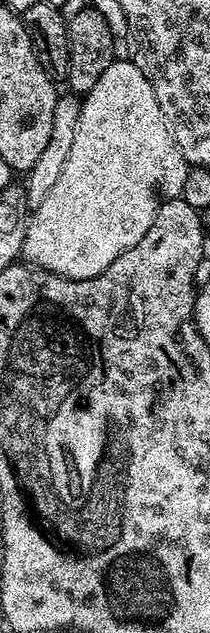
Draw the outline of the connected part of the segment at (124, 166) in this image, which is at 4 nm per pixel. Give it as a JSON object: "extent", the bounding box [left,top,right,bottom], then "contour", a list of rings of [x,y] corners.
{"extent":[23,58,190,279],"contour":[[[131,58],[116,59],[110,65],[110,69],[106,69],[106,73],[102,73],[102,77],[98,77],[98,85],[94,85],[94,89],[90,89],[83,96],[78,113],[78,125],[74,129],[74,141],[70,145],[69,155],[66,156],[66,165],[62,165],[62,173],[58,176],[58,182],[55,183],[54,189],[50,189],[50,193],[46,193],[44,200],[31,212],[28,228],[24,230],[23,258],[31,266],[46,271],[50,275],[60,275],[64,279],[98,277],[98,273],[102,273],[108,268],[119,255],[126,253],[126,249],[138,245],[138,241],[142,241],[142,237],[146,237],[146,229],[150,229],[158,209],[164,202],[183,196],[184,182],[189,170],[190,164],[184,160],[184,154],[178,149],[168,128],[168,123],[162,117],[162,109],[158,109],[158,97],[150,85],[150,81],[146,81],[146,77],[142,77],[142,69],[138,69],[138,65],[134,65]]]}

